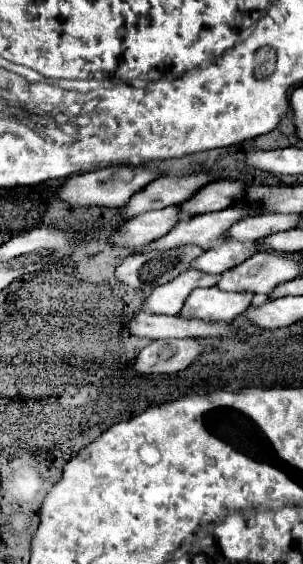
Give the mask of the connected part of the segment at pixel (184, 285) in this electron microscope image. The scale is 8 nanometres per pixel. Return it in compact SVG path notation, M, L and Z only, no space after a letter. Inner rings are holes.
M190 268L180 276L176 276L172 282L154 288L146 300L146 308L152 314L178 314L186 302L186 296L190 296L192 290L212 288L218 284L218 280L220 276Z

